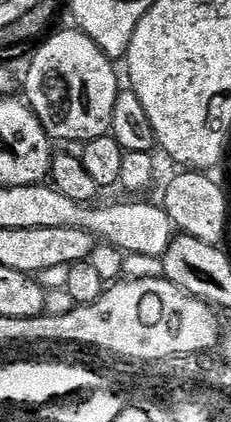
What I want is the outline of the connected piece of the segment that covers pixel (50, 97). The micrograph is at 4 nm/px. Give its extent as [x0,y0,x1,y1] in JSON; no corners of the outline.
[24,29,123,144]

